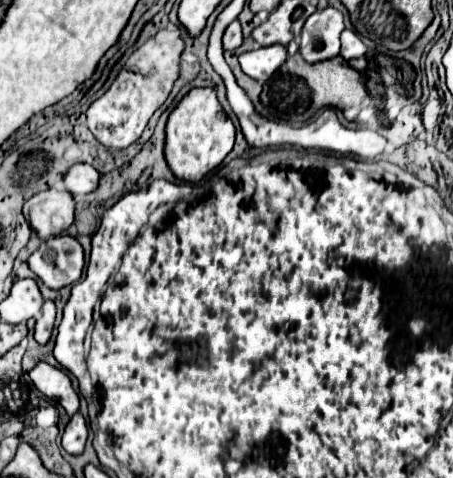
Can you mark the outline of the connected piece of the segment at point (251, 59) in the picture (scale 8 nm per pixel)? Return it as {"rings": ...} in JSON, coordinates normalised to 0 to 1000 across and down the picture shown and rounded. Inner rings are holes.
{"rings":[[[587,96],[556,109],[539,109],[530,117],[530,142],[539,155],[570,172],[587,172],[623,130],[631,130],[631,100],[627,96]]]}

